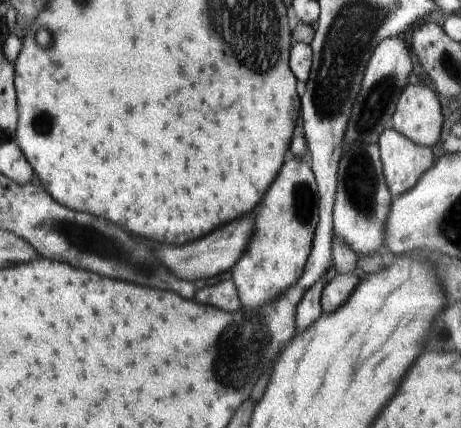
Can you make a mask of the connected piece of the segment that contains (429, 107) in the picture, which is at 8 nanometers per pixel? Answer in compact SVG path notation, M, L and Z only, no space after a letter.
M408 84L400 93L392 117L396 131L421 147L432 147L442 134L442 106L426 85Z

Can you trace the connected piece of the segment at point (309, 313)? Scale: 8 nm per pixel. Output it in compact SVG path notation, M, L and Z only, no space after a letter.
M326 271L319 278L319 281L316 281L303 294L300 304L297 306L297 313L295 316L296 330L298 330L298 332L306 330L306 328L308 328L308 324L316 322L316 316L320 316L320 314L322 314L321 294L326 284L330 282L330 278L332 278L332 276L334 276L332 272Z

